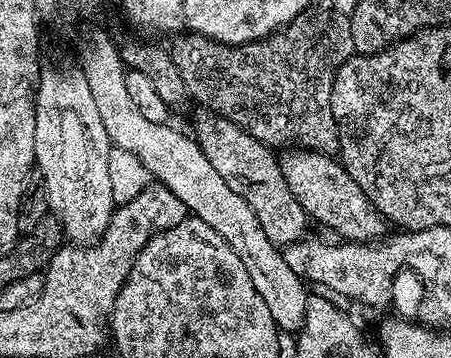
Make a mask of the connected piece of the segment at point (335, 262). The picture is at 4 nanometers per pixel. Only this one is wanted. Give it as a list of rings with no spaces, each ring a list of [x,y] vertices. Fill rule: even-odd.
[[[401,230],[384,238],[365,243],[340,241],[332,245],[322,239],[303,236],[283,250],[288,267],[303,280],[320,283],[326,288],[354,301],[370,307],[384,307],[391,297],[392,283],[402,270],[410,268],[410,251],[398,251],[398,247],[406,247],[406,239],[410,239],[410,231]]]

